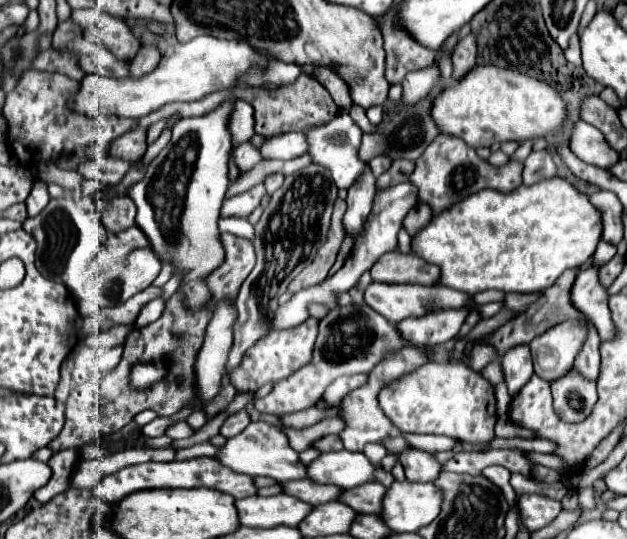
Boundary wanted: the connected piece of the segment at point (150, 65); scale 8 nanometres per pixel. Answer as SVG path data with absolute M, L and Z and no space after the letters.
M142 46L138 50L138 56L130 64L130 78L146 76L150 70L154 70L158 66L158 62L160 62L158 48L156 46Z

